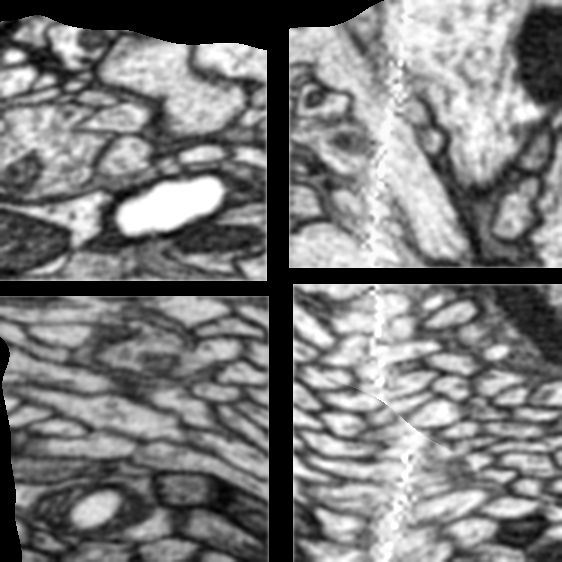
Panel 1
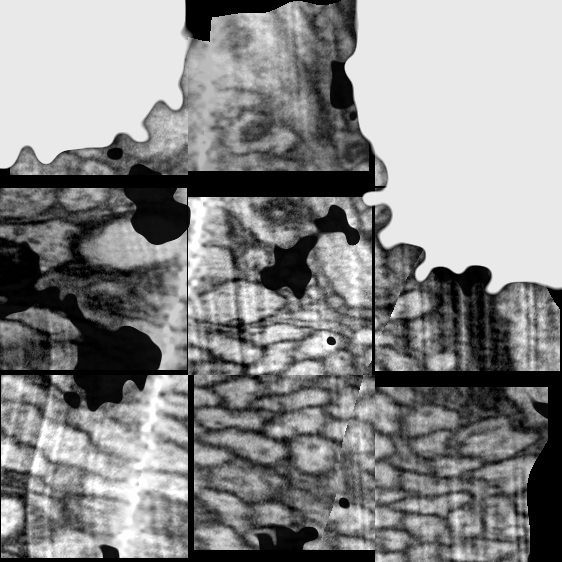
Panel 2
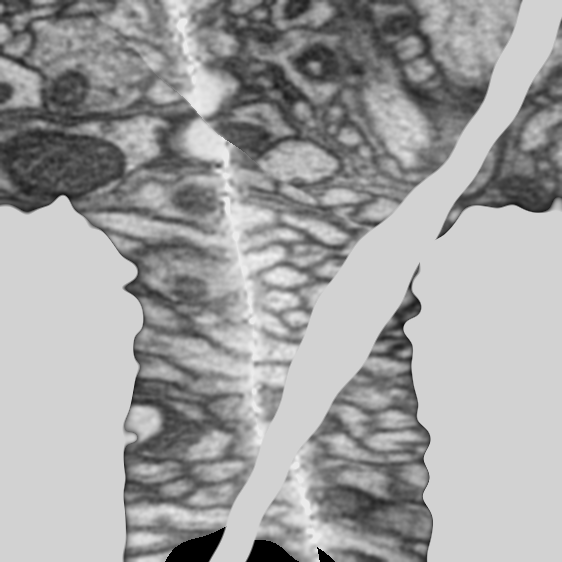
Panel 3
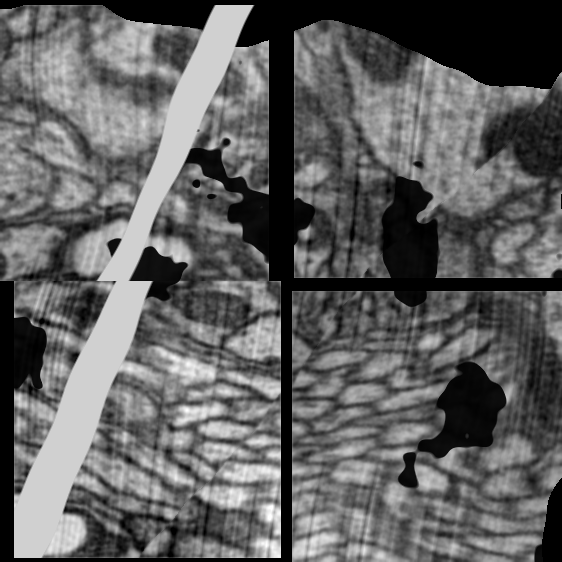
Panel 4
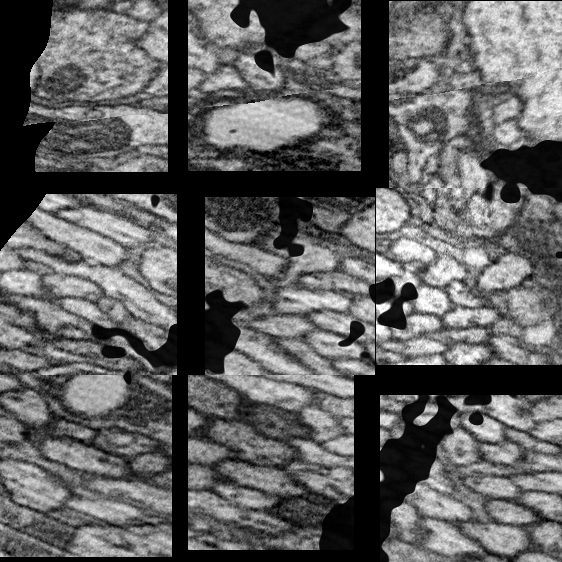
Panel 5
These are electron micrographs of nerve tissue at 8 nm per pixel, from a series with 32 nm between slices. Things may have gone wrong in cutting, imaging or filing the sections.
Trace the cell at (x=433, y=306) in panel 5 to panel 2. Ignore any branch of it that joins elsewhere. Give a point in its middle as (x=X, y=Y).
(x=302, y=374)

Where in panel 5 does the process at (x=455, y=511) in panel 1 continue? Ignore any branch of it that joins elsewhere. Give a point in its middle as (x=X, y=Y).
(x=434, y=505)

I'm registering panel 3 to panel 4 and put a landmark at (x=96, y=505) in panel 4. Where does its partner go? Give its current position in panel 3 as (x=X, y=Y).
(x=177, y=394)

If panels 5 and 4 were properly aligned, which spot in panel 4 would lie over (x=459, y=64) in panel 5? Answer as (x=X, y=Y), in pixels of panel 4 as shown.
(x=356, y=156)

